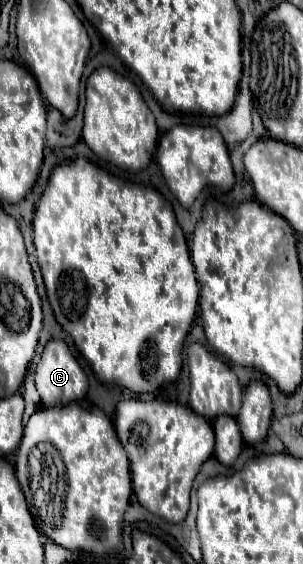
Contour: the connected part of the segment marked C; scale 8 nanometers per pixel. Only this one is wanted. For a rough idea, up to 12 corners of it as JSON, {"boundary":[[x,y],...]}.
{"boundary":[[50,339],[34,371],[44,407],[82,401],[88,379]]}

